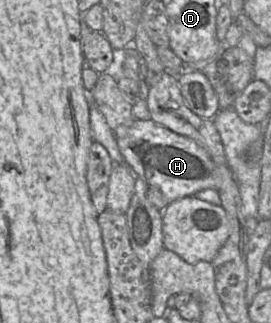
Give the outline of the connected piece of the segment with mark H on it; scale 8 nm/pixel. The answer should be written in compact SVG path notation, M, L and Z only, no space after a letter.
M134 120L125 135L115 135L115 138L123 162L148 186L157 187L167 200L167 205L204 189L217 190L220 186L218 166L204 148L193 139L179 135L153 120Z

